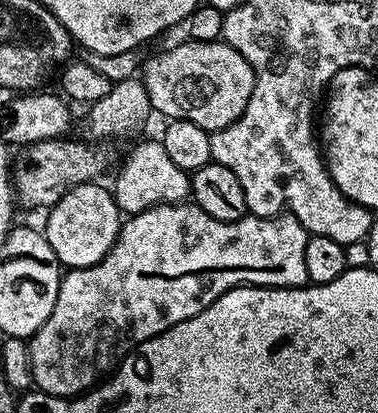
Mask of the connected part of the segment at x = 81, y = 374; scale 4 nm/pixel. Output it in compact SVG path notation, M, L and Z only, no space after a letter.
M192 202L151 206L139 214L128 217L122 223L115 246L111 246L111 250L102 260L95 262L95 266L70 268L62 275L59 298L55 298L55 310L51 310L51 318L47 318L47 322L43 322L41 329L28 341L33 384L40 391L52 396L80 396L82 392L89 391L90 388L100 384L103 378L108 377L137 345L163 334L167 329L173 328L179 322L187 322L191 318L195 318L195 314L207 310L207 306L214 304L224 292L229 292L233 288L242 286L264 286L267 288L306 287L309 284L307 242L310 235L309 231L295 217L288 214L275 217L246 214L241 220L223 222L219 218L211 218L211 214L207 214L207 210L203 210L198 204Z

